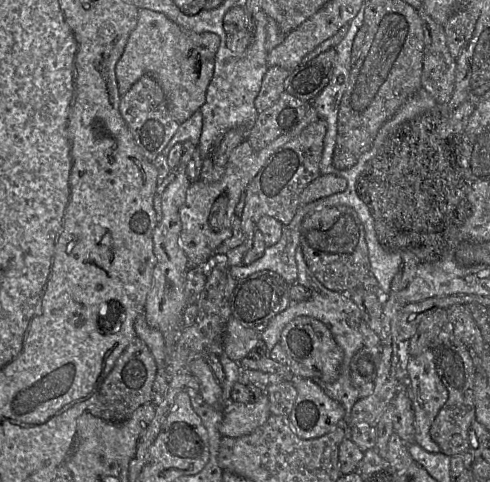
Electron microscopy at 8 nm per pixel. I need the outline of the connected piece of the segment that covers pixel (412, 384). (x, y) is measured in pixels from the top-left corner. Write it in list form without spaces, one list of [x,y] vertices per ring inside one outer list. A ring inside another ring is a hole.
[[[431,348],[424,350],[418,356],[409,356],[405,363],[408,378],[408,391],[414,412],[415,443],[430,453],[438,453],[440,447],[430,436],[430,428],[442,406],[448,399],[448,390],[437,374],[434,356]]]

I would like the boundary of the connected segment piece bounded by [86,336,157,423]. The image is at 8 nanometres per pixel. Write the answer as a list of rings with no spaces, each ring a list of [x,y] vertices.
[[[136,336],[117,359],[113,369],[102,381],[98,394],[86,411],[111,423],[130,418],[133,412],[152,400],[152,387],[157,374],[155,358],[149,347]]]

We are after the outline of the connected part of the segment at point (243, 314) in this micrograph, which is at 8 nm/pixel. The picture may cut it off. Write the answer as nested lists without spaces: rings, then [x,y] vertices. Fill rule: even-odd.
[[[270,270],[256,272],[238,281],[230,297],[231,317],[250,328],[268,322],[292,304],[290,286]]]

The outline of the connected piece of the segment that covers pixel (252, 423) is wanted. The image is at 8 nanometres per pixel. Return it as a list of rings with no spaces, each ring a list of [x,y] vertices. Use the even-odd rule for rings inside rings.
[[[263,393],[255,402],[229,402],[224,406],[220,434],[222,437],[241,437],[250,434],[262,426],[270,415],[267,393]]]

